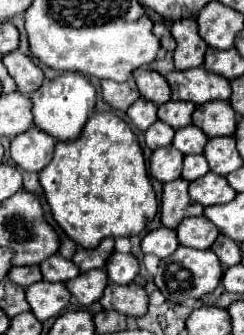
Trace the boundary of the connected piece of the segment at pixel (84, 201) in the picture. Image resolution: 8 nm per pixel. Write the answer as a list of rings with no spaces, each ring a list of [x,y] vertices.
[[[95,112],[75,140],[57,142],[51,164],[39,172],[39,182],[45,200],[51,208],[53,220],[81,248],[97,248],[97,244],[103,240],[101,238],[103,234],[105,238],[137,236],[157,214],[157,198],[149,182],[143,152],[131,128],[113,112]]]

